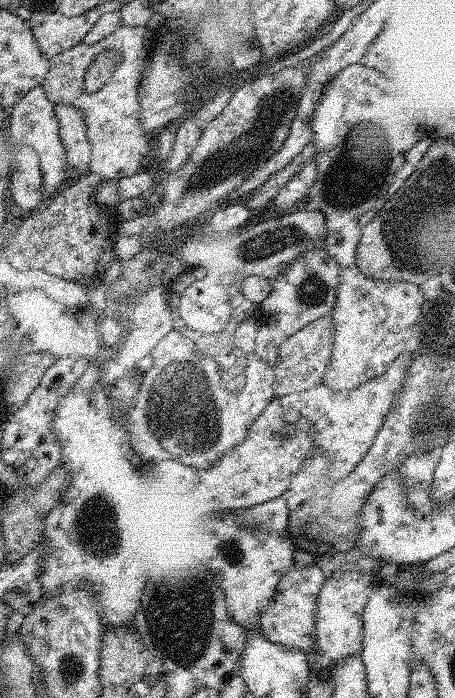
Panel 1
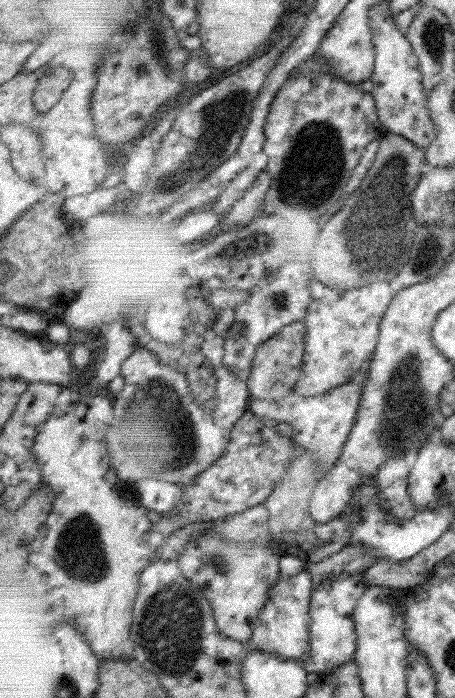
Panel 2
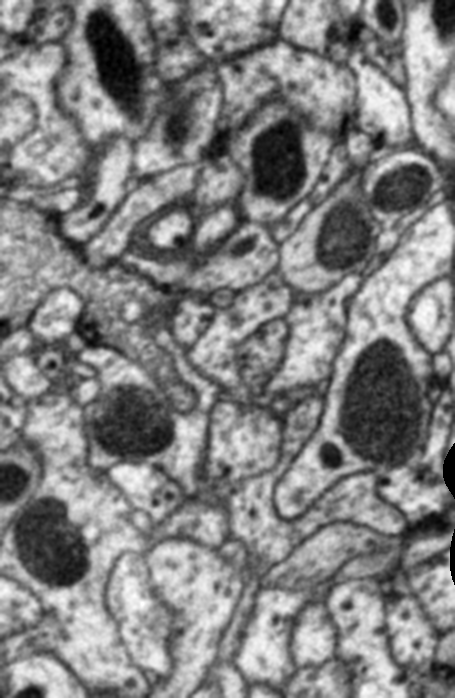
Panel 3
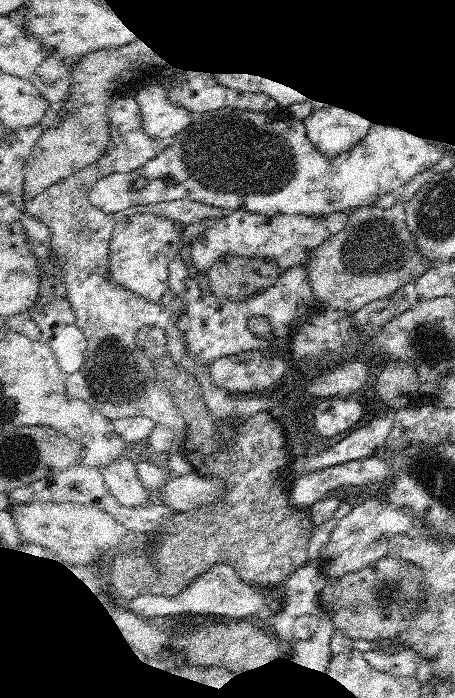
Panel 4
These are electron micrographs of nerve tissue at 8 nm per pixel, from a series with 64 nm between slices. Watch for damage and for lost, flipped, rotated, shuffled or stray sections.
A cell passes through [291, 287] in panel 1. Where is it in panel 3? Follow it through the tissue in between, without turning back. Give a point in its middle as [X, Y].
[215, 354]

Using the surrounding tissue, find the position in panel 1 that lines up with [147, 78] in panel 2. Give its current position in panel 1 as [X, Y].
[201, 63]

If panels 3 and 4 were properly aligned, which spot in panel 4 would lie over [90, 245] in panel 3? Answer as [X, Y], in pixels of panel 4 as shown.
[287, 483]

